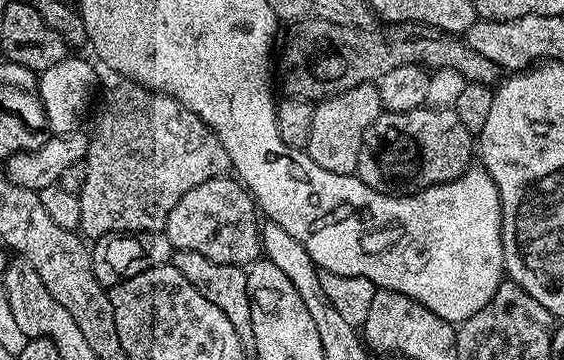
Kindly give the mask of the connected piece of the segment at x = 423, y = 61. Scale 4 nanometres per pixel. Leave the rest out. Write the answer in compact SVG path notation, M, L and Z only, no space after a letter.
M305 18L302 22L296 22L290 27L287 39L282 39L283 55L278 55L277 62L283 65L283 91L284 95L293 98L306 98L312 104L318 104L325 98L332 98L341 92L349 92L349 88L369 86L378 83L385 72L392 68L401 68L405 64L417 64L427 71L440 70L441 68L453 68L455 72L461 72L468 82L485 84L494 87L500 81L500 67L493 64L493 60L485 60L481 52L473 52L473 48L462 37L447 34L444 30L438 30L432 26L419 26L418 29L411 24L387 24L384 30L371 30L367 26L346 26L345 24L333 24L329 20L320 18Z

